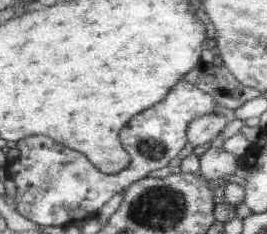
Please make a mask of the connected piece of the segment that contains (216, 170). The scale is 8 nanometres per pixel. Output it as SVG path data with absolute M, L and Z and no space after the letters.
M220 136L200 157L200 174L210 181L226 179L238 172L238 159L237 154L226 150L226 138Z

